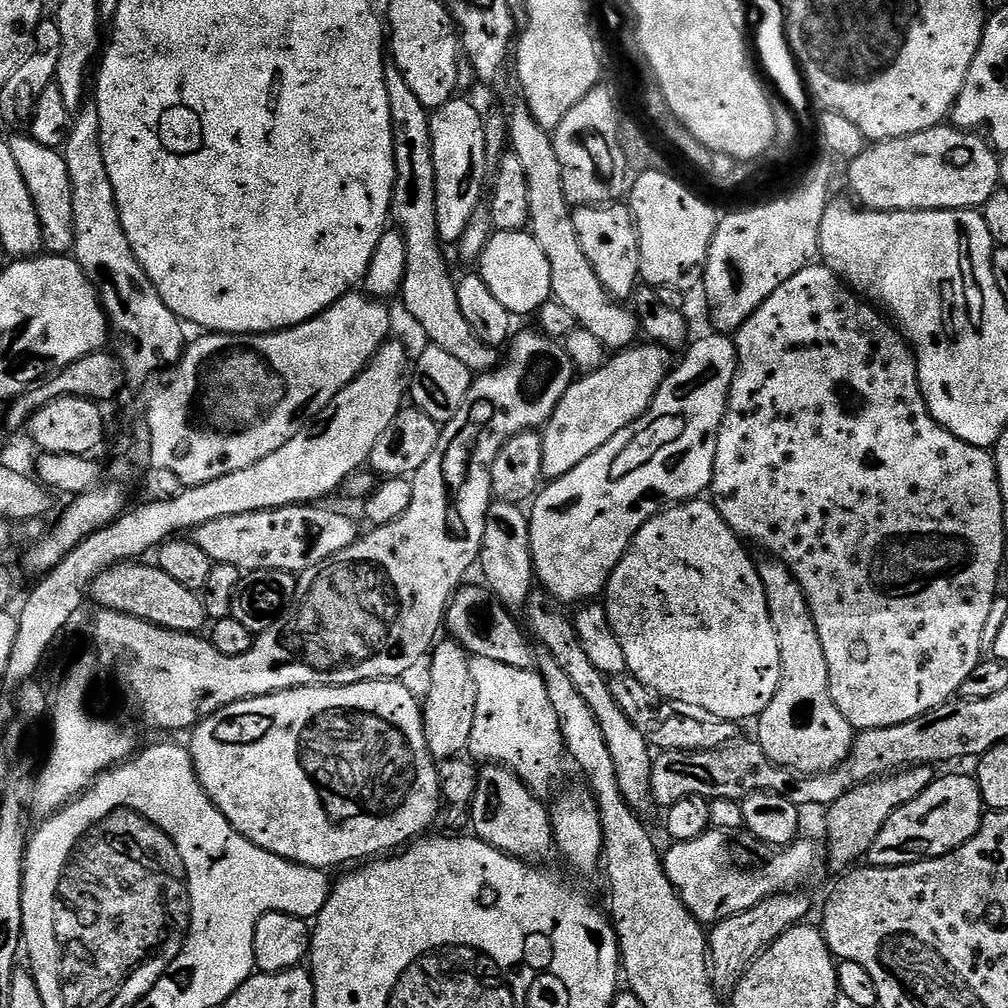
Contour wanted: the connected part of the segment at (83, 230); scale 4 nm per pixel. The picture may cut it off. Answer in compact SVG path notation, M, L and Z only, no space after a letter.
M85 103L75 113L62 151L66 170L70 170L74 198L74 259L82 266L86 278L90 278L104 304L110 329L110 348L123 366L125 377L129 381L144 380L154 375L160 363L171 358L172 352L183 353L186 347L185 325L168 309L166 302L162 302L146 270L142 270L138 258L134 258L130 242L126 242L126 230L122 230L114 186L110 186L110 174L106 174L106 161L102 159L100 123L95 103Z

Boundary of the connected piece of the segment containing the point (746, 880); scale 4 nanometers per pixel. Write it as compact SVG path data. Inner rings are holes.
M709 830L698 838L673 843L670 846L672 848L668 852L665 851L664 869L693 916L701 924L711 926L717 924L719 920L750 910L768 896L799 889L796 888L799 884L806 883L816 868L816 848L810 841L804 839L797 839L796 843L789 844L787 848L777 850L771 844L764 844L761 840L756 840L747 834Z

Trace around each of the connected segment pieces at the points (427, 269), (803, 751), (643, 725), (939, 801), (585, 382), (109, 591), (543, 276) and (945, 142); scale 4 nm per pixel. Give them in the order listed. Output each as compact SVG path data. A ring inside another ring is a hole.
M396 63L384 65L386 98L390 98L390 118L394 134L396 155L396 181L392 191L391 219L406 238L406 274L404 275L404 308L416 319L416 324L428 335L427 343L433 348L446 350L446 354L458 358L474 374L491 372L499 365L502 356L497 349L484 344L470 330L470 322L462 315L456 293L457 281L448 277L448 264L444 261L445 249L438 234L436 217L436 175L434 174L434 150L430 138L429 109L418 102L414 90L406 86L402 70Z
M775 558L760 560L758 567L762 586L766 594L766 602L770 610L770 618L774 622L774 630L778 634L778 650L780 651L780 685L766 710L758 717L760 736L758 743L775 764L784 768L793 768L796 772L815 774L829 772L837 768L850 754L854 739L854 729L846 718L842 718L842 710L834 706L834 698L830 698L828 683L830 674L826 666L826 650L822 650L822 638L818 638L818 626L814 626L814 618L810 614L810 606L806 602L806 594L800 583L794 578L792 571Z
M628 672L611 677L608 686L610 694L614 694L614 702L622 706L622 714L626 714L626 718L630 718L634 726L638 726L638 734L642 734L642 738L646 738L653 749L665 752L697 752L725 748L741 739L739 723L698 714L698 709L694 706L666 702L664 697L638 682L638 678Z
M944 776L932 783L914 802L906 802L882 826L870 846L867 863L874 868L897 868L914 862L944 856L970 842L978 834L986 809L975 779L968 776Z
M640 342L617 351L613 356L616 356L613 360L612 357L605 359L600 368L573 379L566 394L562 394L554 414L543 425L540 437L542 470L549 481L570 474L578 462L586 462L594 450L606 446L618 430L626 430L626 426L644 415L670 371L669 353L659 344Z
M148 562L115 564L98 574L92 583L91 603L96 603L97 609L121 612L171 632L199 633L200 627L209 623L203 599L197 593L186 590L186 586L174 582L174 578L170 578L170 574L163 572L155 563L144 563Z
M493 231L486 242L478 261L478 274L490 286L490 294L506 306L513 317L528 316L539 313L543 304L553 299L550 282L550 258L546 258L546 250L538 246L531 231L498 232Z
M947 123L893 140L869 143L858 158L847 161L848 188L869 212L921 212L922 210L983 209L1000 188L997 149L979 131L965 130Z

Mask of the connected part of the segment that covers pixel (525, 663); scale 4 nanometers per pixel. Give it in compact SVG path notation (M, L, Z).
M464 586L453 596L446 613L446 628L451 639L464 647L472 656L494 658L494 662L502 662L502 666L515 668L532 668L534 665L534 647L529 633L522 627L513 613L506 611L500 601L488 591L487 587L468 588Z

